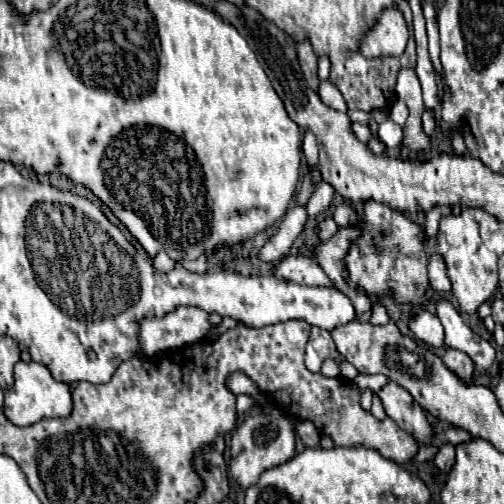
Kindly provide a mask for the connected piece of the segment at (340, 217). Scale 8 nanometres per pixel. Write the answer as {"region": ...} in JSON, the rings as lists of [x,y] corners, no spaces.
{"region":[[[342,202],[342,204],[334,210],[332,216],[334,216],[334,220],[336,220],[338,226],[348,226],[350,222],[354,222],[354,220],[358,218],[358,212],[352,208],[352,204]]]}

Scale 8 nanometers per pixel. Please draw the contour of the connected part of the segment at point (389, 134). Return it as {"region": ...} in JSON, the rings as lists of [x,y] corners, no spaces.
{"region":[[[384,120],[378,128],[378,136],[388,148],[398,148],[402,142],[402,128],[392,120]]]}

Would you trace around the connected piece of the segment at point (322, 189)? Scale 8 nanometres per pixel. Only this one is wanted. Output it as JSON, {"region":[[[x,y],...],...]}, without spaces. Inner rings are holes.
{"region":[[[320,182],[312,194],[312,198],[308,200],[306,208],[308,208],[308,216],[316,216],[320,212],[326,212],[334,200],[334,188],[326,182]]]}

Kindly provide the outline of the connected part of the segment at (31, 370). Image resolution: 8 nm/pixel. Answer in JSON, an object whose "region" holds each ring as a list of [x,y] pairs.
{"region":[[[18,362],[14,368],[14,386],[4,394],[4,414],[16,426],[30,426],[42,418],[68,416],[72,412],[72,390],[70,384],[52,378],[50,370],[38,362]]]}

